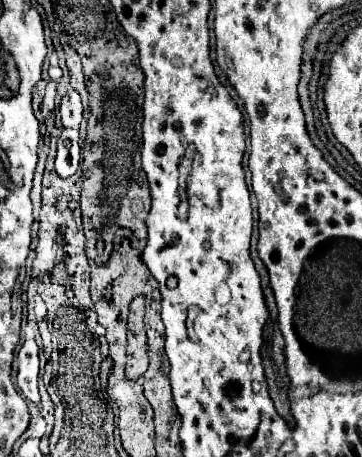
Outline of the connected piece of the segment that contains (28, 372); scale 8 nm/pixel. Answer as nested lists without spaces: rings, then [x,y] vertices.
[[[26,338],[22,342],[22,348],[18,352],[18,388],[20,392],[40,408],[40,392],[38,392],[38,370],[40,370],[40,358],[38,358],[38,346],[32,338]]]

